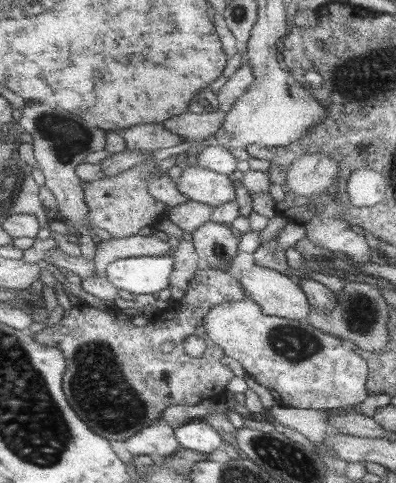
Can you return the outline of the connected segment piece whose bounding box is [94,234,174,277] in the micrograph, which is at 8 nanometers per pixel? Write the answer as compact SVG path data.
M139 234L122 239L112 237L97 245L94 254L97 276L107 277L108 266L123 258L173 254L173 252L167 241L160 240L154 234Z

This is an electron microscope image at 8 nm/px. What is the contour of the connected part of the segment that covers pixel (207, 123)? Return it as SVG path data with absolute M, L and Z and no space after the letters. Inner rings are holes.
M187 110L184 114L167 120L163 126L183 137L183 141L197 141L201 144L201 141L210 140L215 132L219 132L225 116L226 112L222 110L205 114L195 114Z

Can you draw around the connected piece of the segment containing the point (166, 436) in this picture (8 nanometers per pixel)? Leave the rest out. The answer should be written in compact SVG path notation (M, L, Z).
M160 419L153 426L144 428L124 442L124 446L133 456L145 455L154 459L169 457L181 443L177 440L176 429L167 421Z

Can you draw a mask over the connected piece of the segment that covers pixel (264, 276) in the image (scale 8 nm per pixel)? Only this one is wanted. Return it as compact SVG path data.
M255 265L255 268L249 276L243 278L243 286L247 290L247 296L251 294L257 302L261 302L260 305L265 314L289 320L308 320L314 308L299 283L293 282L289 275L279 273L271 268L258 265Z

